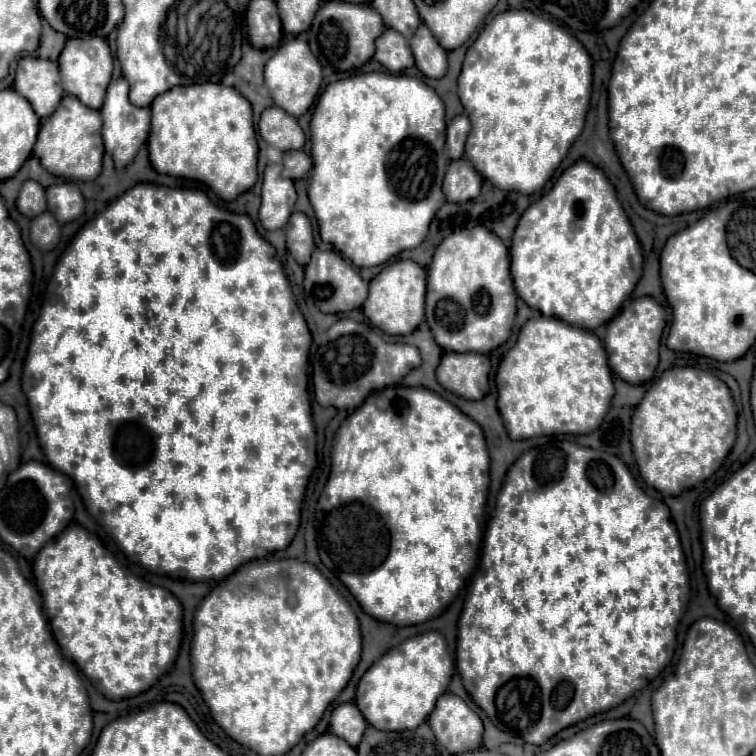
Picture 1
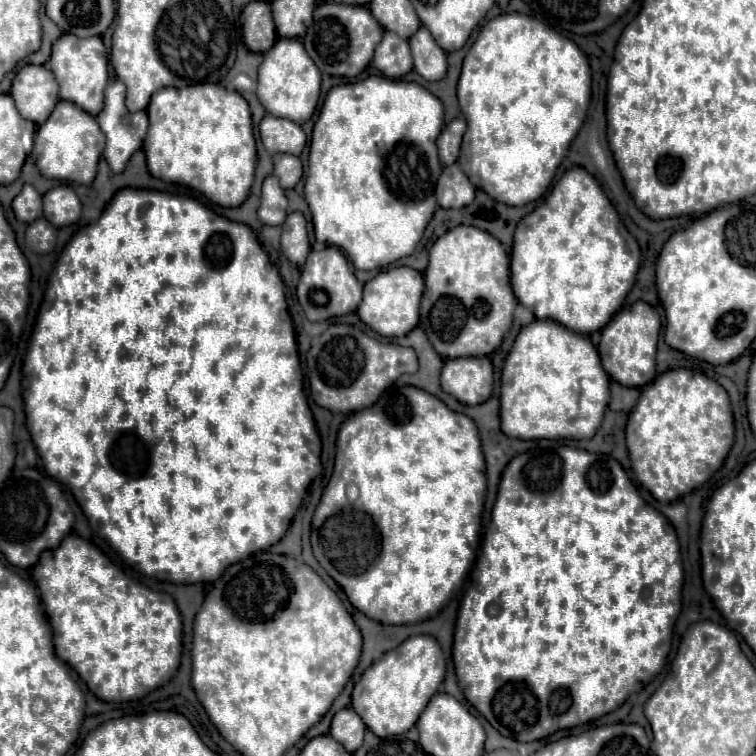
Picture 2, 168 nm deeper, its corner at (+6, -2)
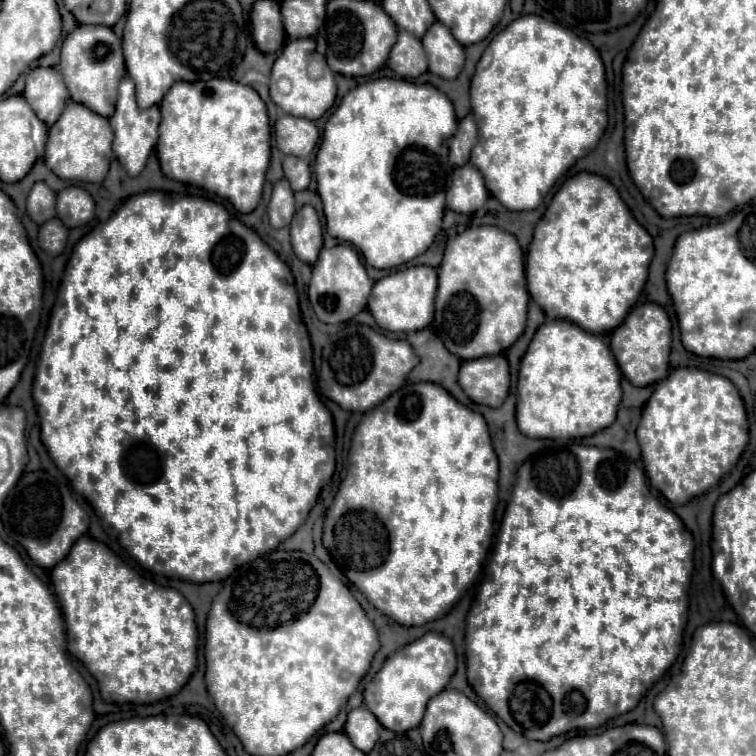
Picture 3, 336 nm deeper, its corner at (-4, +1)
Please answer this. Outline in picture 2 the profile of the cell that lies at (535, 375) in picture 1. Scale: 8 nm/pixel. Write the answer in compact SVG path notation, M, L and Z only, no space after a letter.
M535 320L521 328L501 370L501 430L511 438L591 438L609 404L609 376L601 368L601 360L593 342L553 320Z

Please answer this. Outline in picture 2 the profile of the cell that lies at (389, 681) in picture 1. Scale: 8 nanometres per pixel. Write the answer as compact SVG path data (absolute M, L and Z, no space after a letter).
M411 636L391 650L379 664L367 668L353 688L353 710L365 720L365 726L381 736L397 736L407 732L417 716L425 710L429 698L439 690L445 678L443 650L433 636Z

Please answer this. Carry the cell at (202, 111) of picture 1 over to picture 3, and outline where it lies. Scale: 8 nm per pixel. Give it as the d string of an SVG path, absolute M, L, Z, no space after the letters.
M223 77L193 83L179 81L167 91L167 97L163 97L159 107L161 107L161 125L159 125L157 157L161 163L161 171L175 181L193 183L205 191L219 195L221 199L231 201L239 213L251 213L259 205L271 157L271 143L269 143L271 127L267 107L259 97L259 93L251 85L243 85Z

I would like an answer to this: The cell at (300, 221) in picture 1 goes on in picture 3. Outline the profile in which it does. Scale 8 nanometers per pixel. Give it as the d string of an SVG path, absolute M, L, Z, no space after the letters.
M311 205L301 207L291 221L291 245L295 255L313 265L317 261L319 249L323 247L323 229L317 211Z

